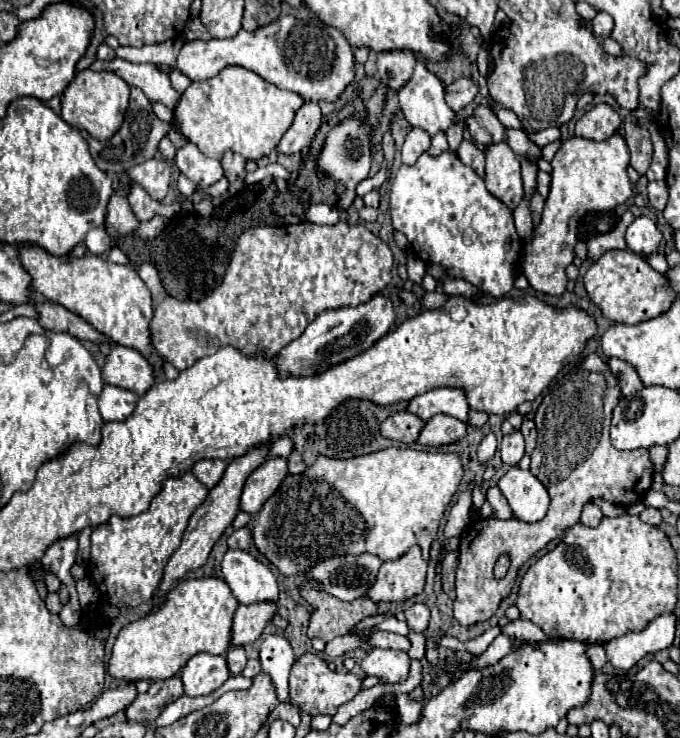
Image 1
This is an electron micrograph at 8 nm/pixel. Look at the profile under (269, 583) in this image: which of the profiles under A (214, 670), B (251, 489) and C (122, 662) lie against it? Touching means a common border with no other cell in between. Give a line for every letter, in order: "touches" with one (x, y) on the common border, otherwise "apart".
A: apart
B: apart
C: touches (230, 589)

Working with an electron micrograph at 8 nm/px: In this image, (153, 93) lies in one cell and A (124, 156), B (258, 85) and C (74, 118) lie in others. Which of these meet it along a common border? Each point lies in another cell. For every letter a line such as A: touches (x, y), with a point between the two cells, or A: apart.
A: touches (143, 93)
B: touches (176, 103)
C: touches (112, 72)

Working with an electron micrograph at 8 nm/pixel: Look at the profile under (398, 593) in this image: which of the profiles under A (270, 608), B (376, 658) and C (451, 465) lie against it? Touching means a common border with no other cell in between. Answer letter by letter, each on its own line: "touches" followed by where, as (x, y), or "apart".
A: apart
B: apart
C: touches (407, 551)

